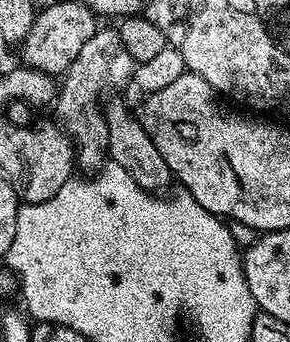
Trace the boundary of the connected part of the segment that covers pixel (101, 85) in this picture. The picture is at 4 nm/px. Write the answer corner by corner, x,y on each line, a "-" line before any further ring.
99,27
88,38
88,42
84,42
80,54
76,54
76,62
72,62
72,66
61,77
56,99
56,120
74,145
74,159
79,169
97,170
107,159
106,122
100,105
113,84
131,83
135,67
134,59
128,50
124,50
117,31
113,27

